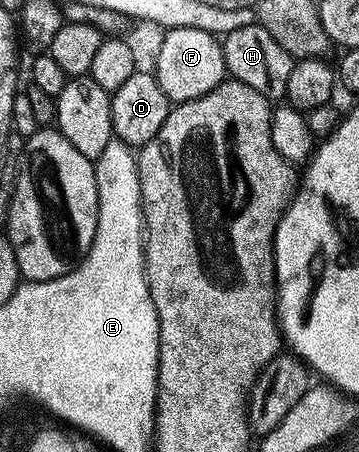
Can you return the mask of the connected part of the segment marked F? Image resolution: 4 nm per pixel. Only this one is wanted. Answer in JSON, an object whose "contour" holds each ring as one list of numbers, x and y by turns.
{"contour":[[169,29,164,46,160,46,152,75,158,80,160,90,164,90,172,102,195,100,208,94,228,76,219,37,200,29]]}

